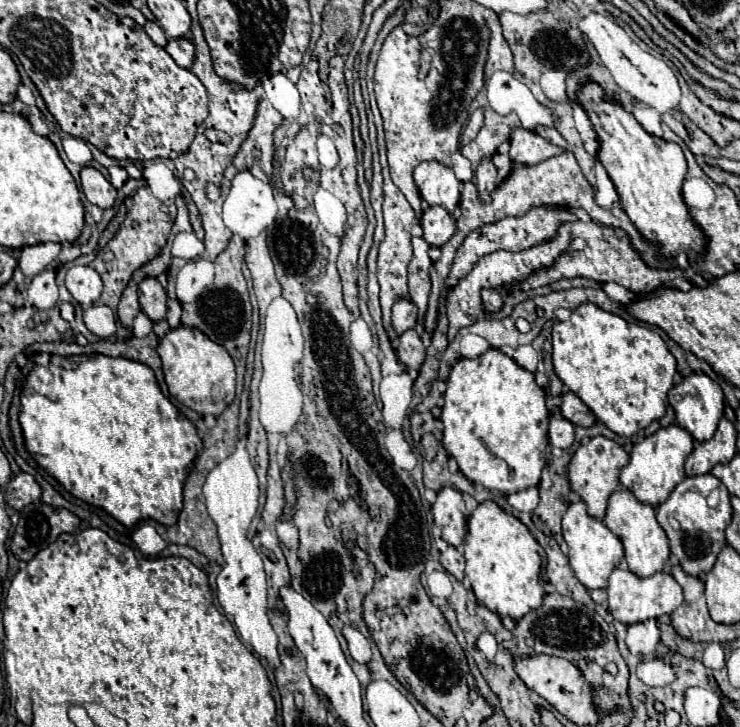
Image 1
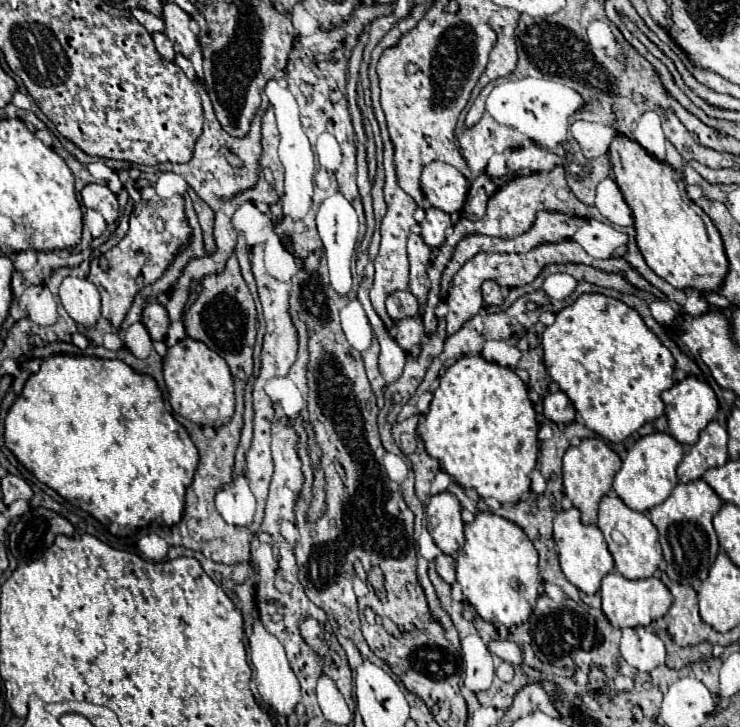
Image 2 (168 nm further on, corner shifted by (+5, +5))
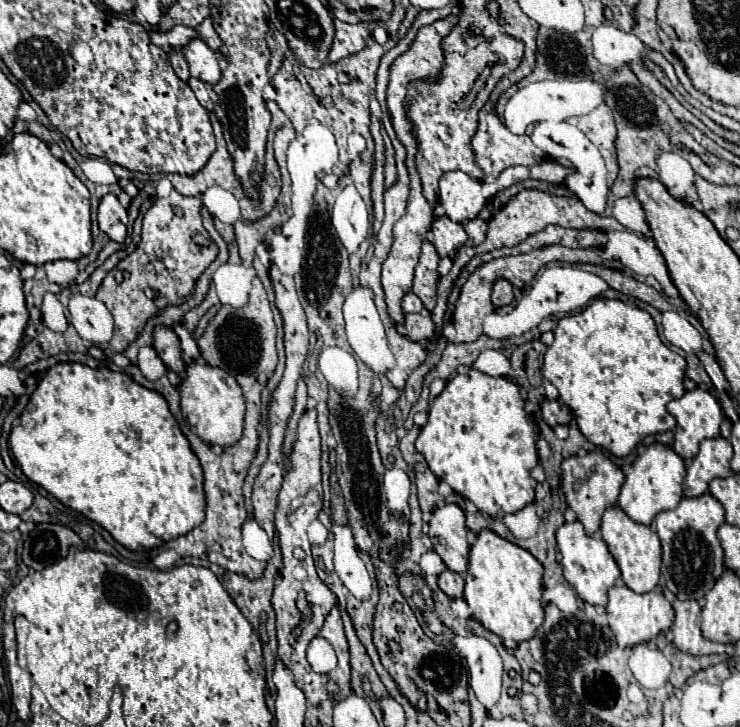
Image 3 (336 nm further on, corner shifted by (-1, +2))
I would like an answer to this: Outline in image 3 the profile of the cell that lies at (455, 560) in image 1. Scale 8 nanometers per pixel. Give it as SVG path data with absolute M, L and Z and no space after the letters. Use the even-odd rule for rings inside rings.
M444 571L440 577L438 577L438 587L450 597L450 599L460 599L462 593L464 593L464 577L460 573L454 573L454 571Z

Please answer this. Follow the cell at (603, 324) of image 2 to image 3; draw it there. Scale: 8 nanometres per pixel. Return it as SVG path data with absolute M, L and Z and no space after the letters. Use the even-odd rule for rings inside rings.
M594 299L584 311L580 311L580 313L576 313L576 315L566 315L566 317L562 317L562 319L558 321L556 331L554 331L554 343L548 347L548 351L546 351L546 355L544 355L544 365L542 365L542 375L544 375L552 385L558 387L558 391L560 391L560 401L562 401L568 409L572 409L572 415L574 415L574 419L576 419L576 423L578 423L580 433L582 433L592 445L596 445L596 447L600 447L600 449L612 453L614 457L626 457L646 435L656 435L656 433L674 431L676 419L668 413L666 405L668 405L672 399L678 399L678 397L684 395L684 385L682 385L682 383L684 383L684 373L686 373L686 361L684 361L684 357L680 357L678 353L674 353L672 349L668 349L668 347L662 343L662 339L660 339L660 335L658 335L658 331L656 331L654 319L652 319L646 311L638 309L636 305L626 305L626 303L618 301L618 299Z

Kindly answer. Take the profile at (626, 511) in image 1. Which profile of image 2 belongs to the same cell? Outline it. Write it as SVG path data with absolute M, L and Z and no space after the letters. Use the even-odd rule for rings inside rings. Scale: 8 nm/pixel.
M608 492L602 502L600 502L600 512L598 512L598 528L602 530L610 554L614 556L616 562L616 570L628 578L628 580L638 580L638 578L648 578L654 576L658 572L658 566L662 562L662 548L658 544L658 530L654 528L654 524L650 524L650 518L644 512L636 512L632 508L628 508L618 496L616 492ZM618 530L624 538L626 544L616 544L612 540L612 532Z

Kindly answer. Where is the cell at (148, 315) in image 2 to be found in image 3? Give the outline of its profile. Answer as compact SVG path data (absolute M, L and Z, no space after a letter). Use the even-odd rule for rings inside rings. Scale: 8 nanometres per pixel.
M158 327L154 333L154 349L158 353L158 357L164 361L164 365L174 371L176 375L184 373L186 363L182 359L182 349L180 349L180 341L174 335L172 329L168 327Z

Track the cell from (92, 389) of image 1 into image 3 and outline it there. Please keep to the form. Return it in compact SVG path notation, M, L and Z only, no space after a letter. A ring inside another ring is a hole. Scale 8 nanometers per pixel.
M58 363L48 369L32 393L20 425L12 429L8 447L22 473L54 495L66 507L104 527L130 551L154 549L204 521L204 477L188 439L180 431L166 399L140 387L130 375L110 369L90 369L80 363Z

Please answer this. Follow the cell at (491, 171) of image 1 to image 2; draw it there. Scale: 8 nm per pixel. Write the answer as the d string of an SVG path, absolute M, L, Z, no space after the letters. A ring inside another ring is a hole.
M478 188L470 200L468 200L468 208L466 208L466 216L476 220L476 218L482 218L484 212L486 212L486 202L488 202L488 194L484 192L484 188Z

